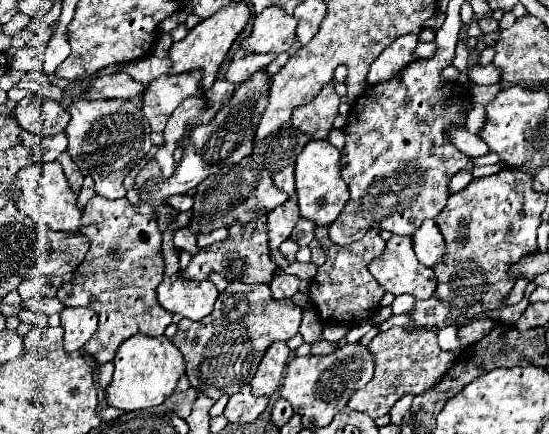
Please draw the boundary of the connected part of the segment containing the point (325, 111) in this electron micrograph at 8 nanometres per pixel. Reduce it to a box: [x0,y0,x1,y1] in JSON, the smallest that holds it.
[292,84,340,140]

